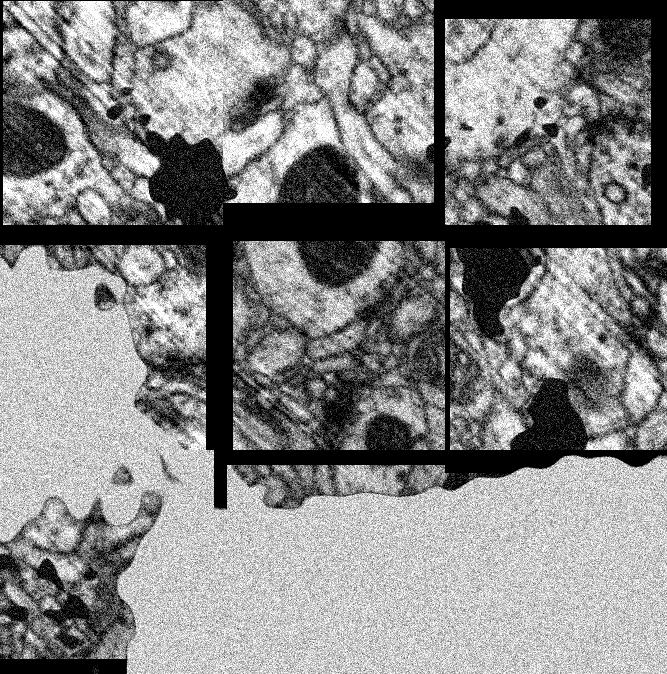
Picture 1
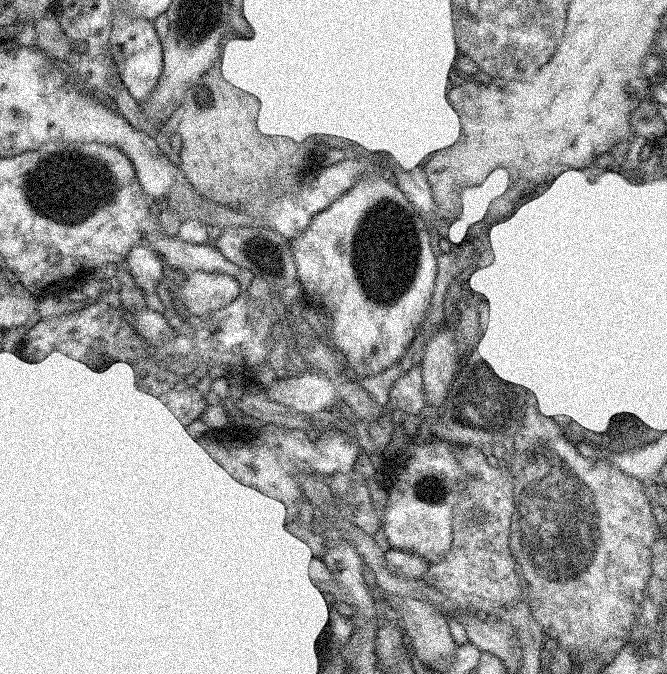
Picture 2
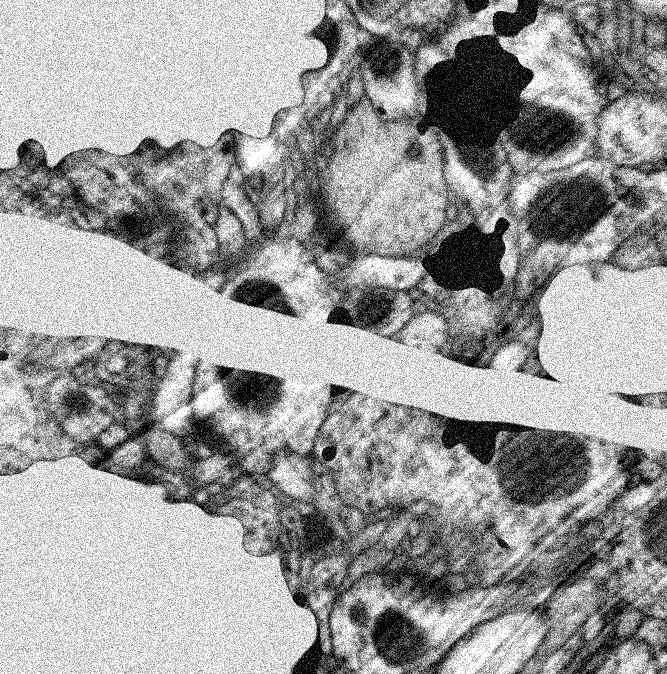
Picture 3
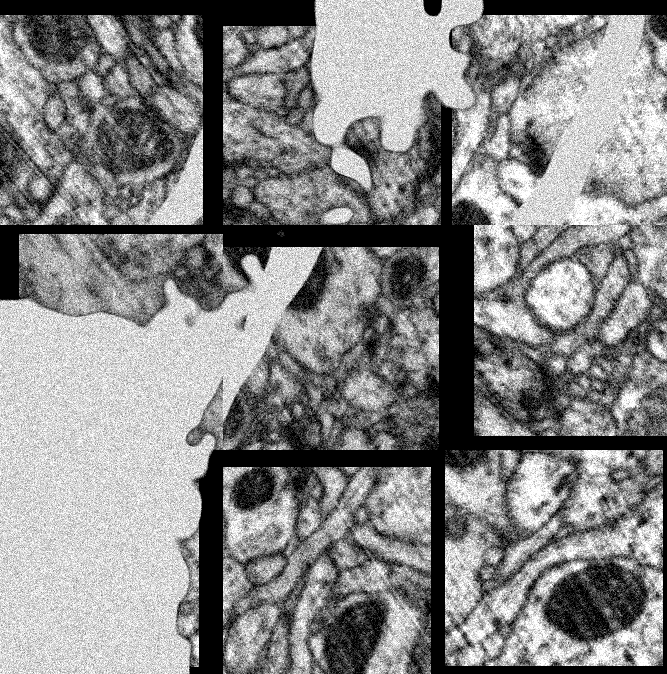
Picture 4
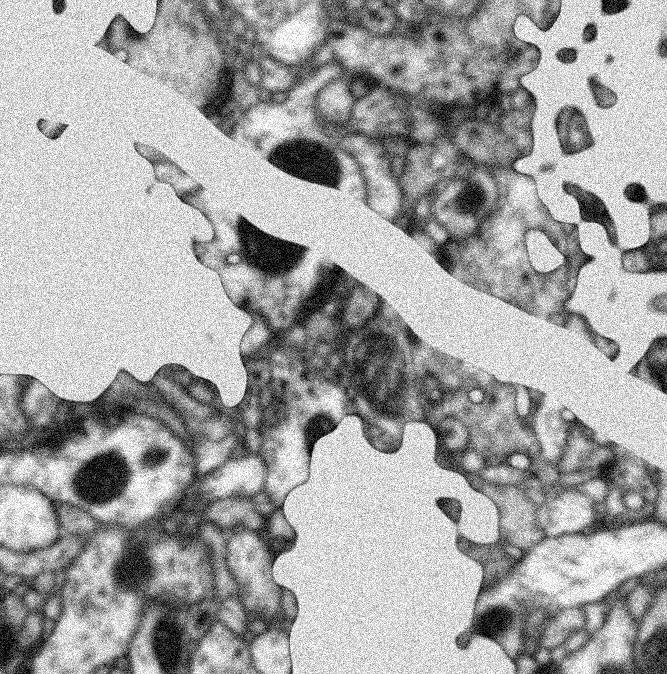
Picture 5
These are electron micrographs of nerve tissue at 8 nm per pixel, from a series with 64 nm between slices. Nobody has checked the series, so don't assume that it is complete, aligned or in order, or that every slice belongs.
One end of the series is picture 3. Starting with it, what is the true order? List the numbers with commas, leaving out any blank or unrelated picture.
3, 5, 1, 4, 2

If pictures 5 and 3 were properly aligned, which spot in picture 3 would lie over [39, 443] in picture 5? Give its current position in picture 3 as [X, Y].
[461, 590]

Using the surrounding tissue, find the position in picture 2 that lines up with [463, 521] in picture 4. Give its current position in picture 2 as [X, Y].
[195, 90]

